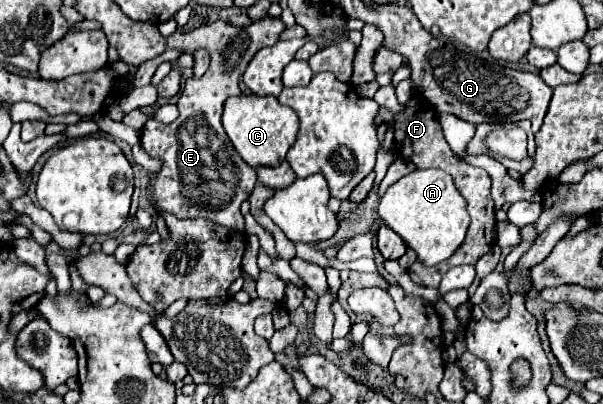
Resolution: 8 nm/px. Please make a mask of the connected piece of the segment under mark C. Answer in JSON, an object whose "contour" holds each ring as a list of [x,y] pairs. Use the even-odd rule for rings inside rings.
{"contour":[[[240,94],[228,98],[224,102],[222,114],[224,130],[234,144],[240,158],[252,168],[258,166],[278,166],[288,148],[294,144],[298,134],[298,118],[296,112],[278,102],[276,96],[256,96],[256,94]]]}

